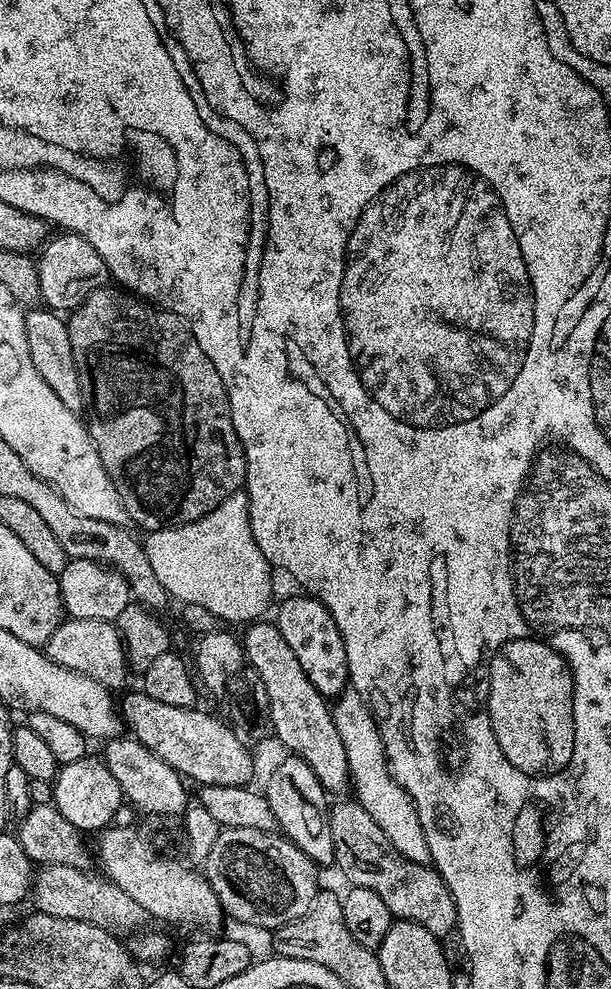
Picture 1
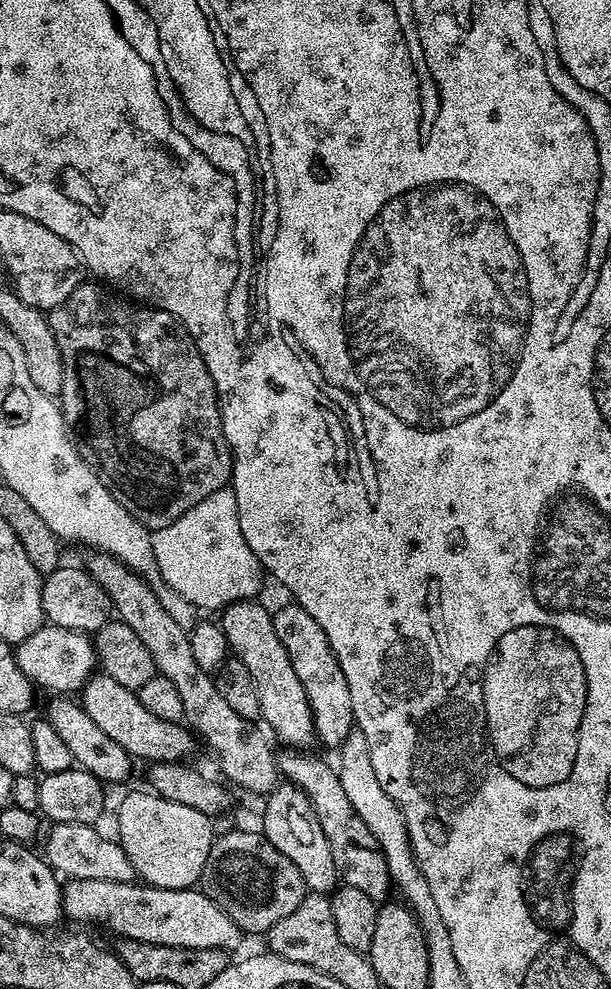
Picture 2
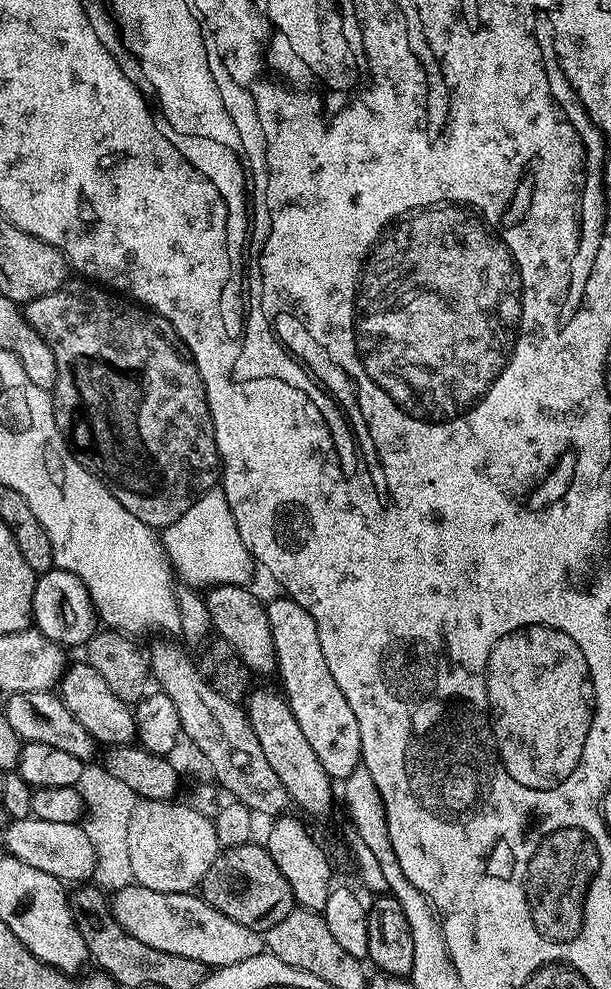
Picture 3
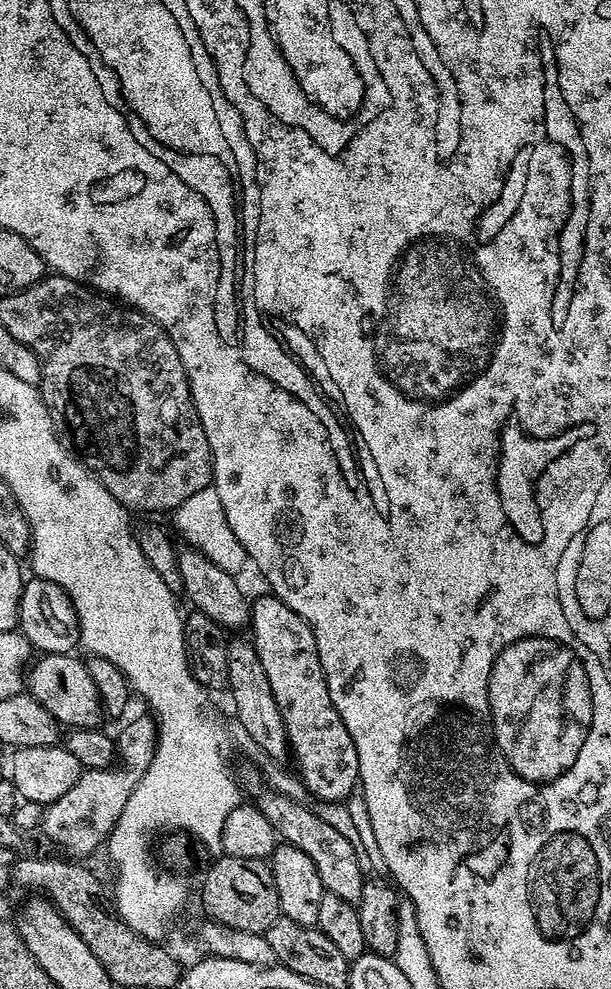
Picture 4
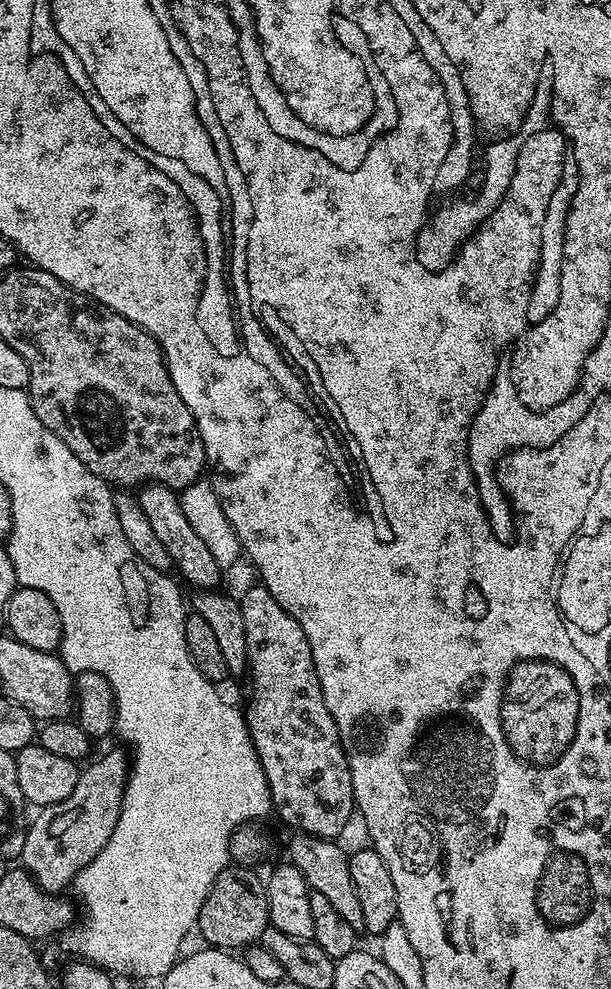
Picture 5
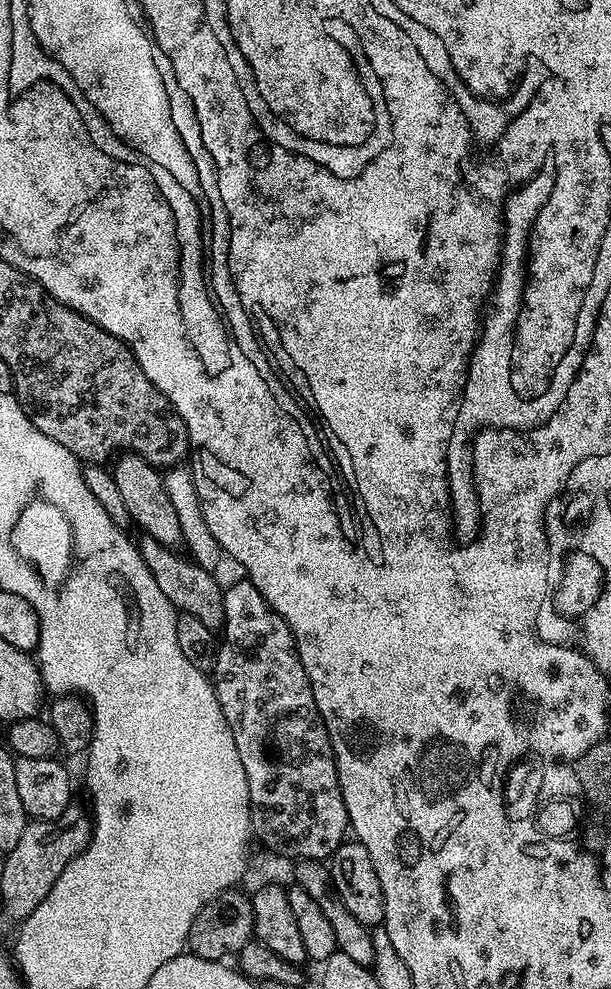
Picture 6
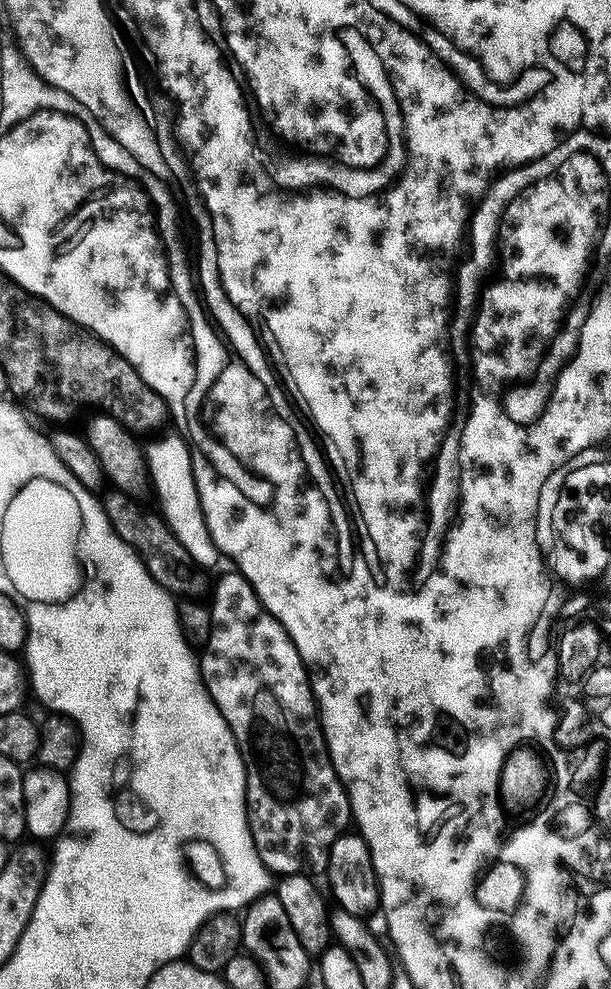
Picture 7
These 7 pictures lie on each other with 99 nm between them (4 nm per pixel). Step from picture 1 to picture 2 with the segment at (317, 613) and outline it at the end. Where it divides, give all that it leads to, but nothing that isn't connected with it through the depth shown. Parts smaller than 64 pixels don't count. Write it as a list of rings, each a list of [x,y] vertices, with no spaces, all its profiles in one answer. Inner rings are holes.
[[[288,602],[285,608],[275,609],[272,621],[274,630],[278,630],[278,638],[282,638],[282,646],[286,646],[286,654],[290,654],[290,662],[294,662],[294,674],[298,674],[302,690],[306,690],[317,741],[332,750],[339,749],[354,730],[354,710],[350,702],[350,686],[346,686],[346,674],[342,674],[342,666],[338,666],[338,658],[325,631],[295,602]]]

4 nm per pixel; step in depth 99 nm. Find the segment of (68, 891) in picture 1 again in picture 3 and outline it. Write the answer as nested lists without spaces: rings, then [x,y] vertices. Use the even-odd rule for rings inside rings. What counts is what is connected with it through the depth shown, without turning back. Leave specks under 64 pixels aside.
[[[131,884],[115,893],[114,913],[122,927],[146,946],[194,958],[202,961],[206,968],[236,965],[261,955],[266,948],[261,933],[227,918],[206,903],[201,895],[192,892],[162,893]]]

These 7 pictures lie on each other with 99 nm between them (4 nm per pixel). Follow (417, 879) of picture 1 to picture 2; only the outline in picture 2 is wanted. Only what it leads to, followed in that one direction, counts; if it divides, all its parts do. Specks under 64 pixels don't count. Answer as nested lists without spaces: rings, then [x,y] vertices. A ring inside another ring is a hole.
[[[284,750],[284,753],[280,752],[278,756],[279,775],[287,783],[299,786],[306,794],[306,798],[310,798],[310,802],[314,806],[314,814],[322,826],[322,834],[326,834],[326,842],[330,842],[330,854],[334,854],[337,877],[347,887],[362,890],[362,894],[366,894],[374,901],[387,901],[389,899],[388,880],[390,884],[388,860],[377,847],[374,834],[370,834],[366,822],[362,822],[362,818],[354,810],[354,806],[350,806],[350,798],[346,798],[346,790],[342,790],[339,771],[333,765],[331,768],[322,757],[315,756],[314,753],[315,751],[312,750]]]

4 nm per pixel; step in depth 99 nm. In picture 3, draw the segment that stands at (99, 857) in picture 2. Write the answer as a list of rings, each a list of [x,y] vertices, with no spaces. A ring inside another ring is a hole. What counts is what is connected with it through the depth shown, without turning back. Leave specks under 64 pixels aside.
[[[27,816],[25,820],[12,820],[3,829],[4,844],[7,855],[16,856],[26,866],[38,866],[38,870],[46,870],[46,874],[54,874],[54,878],[65,882],[80,880],[84,882],[93,875],[96,864],[95,848],[88,837],[87,830],[79,823],[48,822],[37,820],[35,816]]]

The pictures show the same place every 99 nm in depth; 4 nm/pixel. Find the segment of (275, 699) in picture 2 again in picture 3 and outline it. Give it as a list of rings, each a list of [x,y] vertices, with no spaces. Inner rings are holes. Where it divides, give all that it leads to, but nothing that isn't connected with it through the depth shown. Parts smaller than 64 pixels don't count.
[[[219,584],[209,587],[203,599],[215,635],[219,639],[228,640],[230,646],[238,650],[238,658],[242,658],[244,665],[257,677],[268,678],[268,675],[276,672],[276,647],[270,634],[270,618],[265,601],[260,601],[252,590],[243,584]]]

